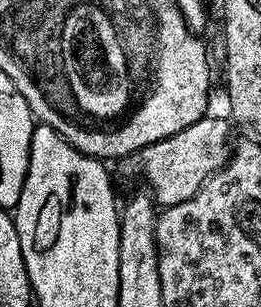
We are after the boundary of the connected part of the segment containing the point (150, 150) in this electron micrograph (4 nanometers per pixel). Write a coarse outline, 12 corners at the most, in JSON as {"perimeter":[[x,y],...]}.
{"perimeter":[[200,119],[136,156],[154,204],[191,201],[231,154],[230,120]]}

